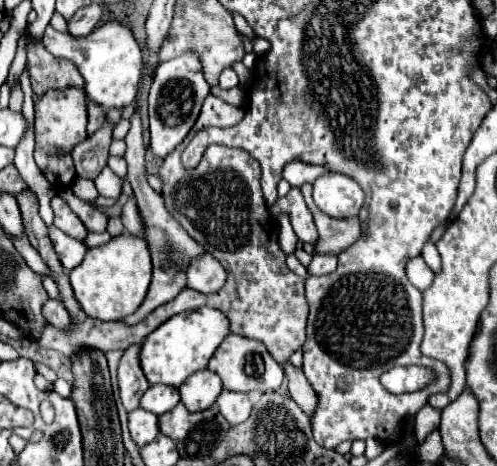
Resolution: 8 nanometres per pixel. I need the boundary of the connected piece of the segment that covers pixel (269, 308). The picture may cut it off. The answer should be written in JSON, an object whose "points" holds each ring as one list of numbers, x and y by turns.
{"points":[[184,138,184,142,180,142,160,166,158,176,164,186,162,196,168,212,176,218,176,222,224,266,228,272,224,288,214,294,200,294,184,288,174,300,158,306,136,326,126,326,122,322,102,322,94,318,76,322,70,332,58,332,58,328,46,326,42,338,38,340,42,348,54,348,68,358,74,358,78,352,88,348,100,352,126,350,132,344,140,344,150,332,154,332,174,314,198,310,202,306,222,310,230,318,230,330,234,334,264,342,268,352,278,362,288,360,294,350,302,348,306,340,308,318,304,278,288,270,286,256,278,246,278,224,270,216,262,198,258,160,254,160,242,148,212,144,206,148,200,164,194,170,186,170,180,162,180,154,186,148,186,142,188,138]]}

